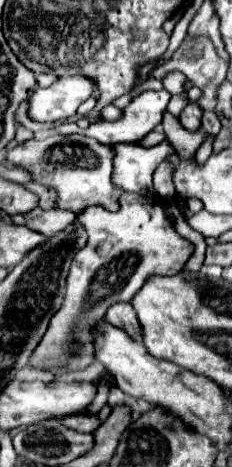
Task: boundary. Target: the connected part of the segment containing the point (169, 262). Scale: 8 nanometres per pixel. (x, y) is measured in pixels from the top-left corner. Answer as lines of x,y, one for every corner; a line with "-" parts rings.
126,192
120,198
118,212
108,212
102,206
88,206
78,216
78,222
82,222
88,232
88,244
74,256
68,278
66,278
64,304
52,316
48,332
44,334
44,338
40,340
36,350
32,352
32,358
28,364
30,368
50,372
54,378
60,378
62,374
68,374
68,372
84,370
92,364
92,360
94,360
94,356
92,356
92,324
96,324
96,320
104,320
106,312
112,304
130,302
150,276
178,274
184,268
186,260
194,252
194,246
174,230
172,222
164,214
164,200
160,200
156,194
142,196
142,194

